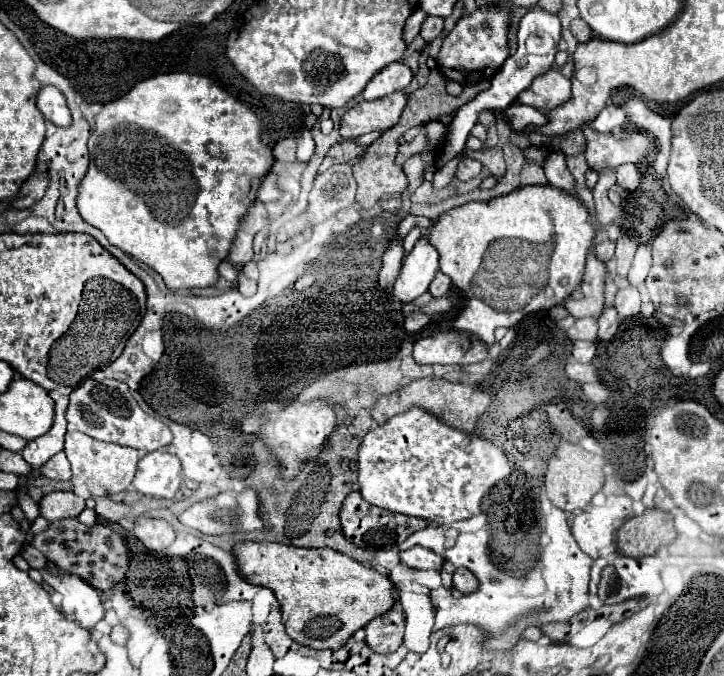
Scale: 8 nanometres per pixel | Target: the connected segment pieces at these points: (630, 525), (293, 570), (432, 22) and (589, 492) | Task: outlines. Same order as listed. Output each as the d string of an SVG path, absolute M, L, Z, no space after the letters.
M648 508L648 510L644 510L644 514L634 516L622 524L622 528L618 530L618 552L626 554L626 556L642 558L642 556L654 554L658 546L670 544L674 538L676 538L676 528L674 528L672 516L664 510Z
M242 542L232 548L232 556L238 566L238 576L244 578L248 584L254 586L266 586L270 588L282 608L282 624L286 626L286 632L292 640L296 640L302 646L308 648L340 648L346 644L346 640L358 630L364 628L374 616L384 614L392 608L392 582L378 574L372 566L364 566L342 552L322 548L322 550L310 550L310 548L296 548L288 544L276 544L276 542Z
M428 16L426 22L422 24L422 30L420 30L420 36L424 38L426 44L430 44L436 36L440 36L444 30L444 20L442 18L434 18L434 16Z
M560 442L556 452L550 456L548 460L548 472L546 472L546 480L544 480L544 488L548 494L548 500L564 510L564 512L574 512L574 510L582 510L590 504L592 496L602 488L604 484L604 472L602 472L602 458L588 454L582 448L576 448L578 444L570 444L570 442Z

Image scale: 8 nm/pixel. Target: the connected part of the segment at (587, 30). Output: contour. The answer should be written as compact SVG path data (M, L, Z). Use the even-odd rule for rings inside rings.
M576 18L576 20L572 20L572 24L570 24L570 30L572 30L572 34L574 34L574 38L580 42L580 44L584 44L586 40L590 40L592 38L592 28L582 20L582 18Z

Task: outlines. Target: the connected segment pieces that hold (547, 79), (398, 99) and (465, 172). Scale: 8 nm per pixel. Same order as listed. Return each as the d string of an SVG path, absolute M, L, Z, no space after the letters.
M552 68L550 72L538 76L538 80L534 80L534 84L526 92L522 92L518 100L542 112L550 112L552 108L558 108L566 100L570 100L570 96L572 96L570 80Z
M394 92L372 102L362 100L342 116L340 134L344 138L358 138L372 130L388 130L398 122L404 106L406 106L404 92Z
M464 158L464 160L460 162L458 170L456 170L456 176L458 176L458 180L466 182L466 180L476 178L476 176L480 174L480 170L482 170L482 164L480 164L478 160L474 160L474 158Z

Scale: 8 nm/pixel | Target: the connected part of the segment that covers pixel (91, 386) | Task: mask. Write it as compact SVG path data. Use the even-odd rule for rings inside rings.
M86 378L84 384L80 384L70 394L70 404L66 410L66 420L80 432L102 440L102 442L114 442L120 446L132 446L142 452L154 452L172 442L170 428L160 422L154 416L148 416L130 394L128 386L118 380L104 380L96 382L92 378Z

